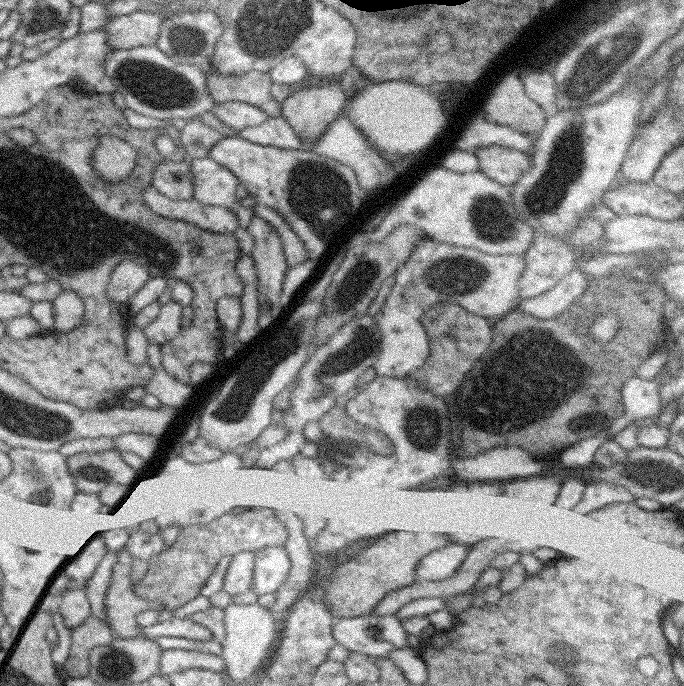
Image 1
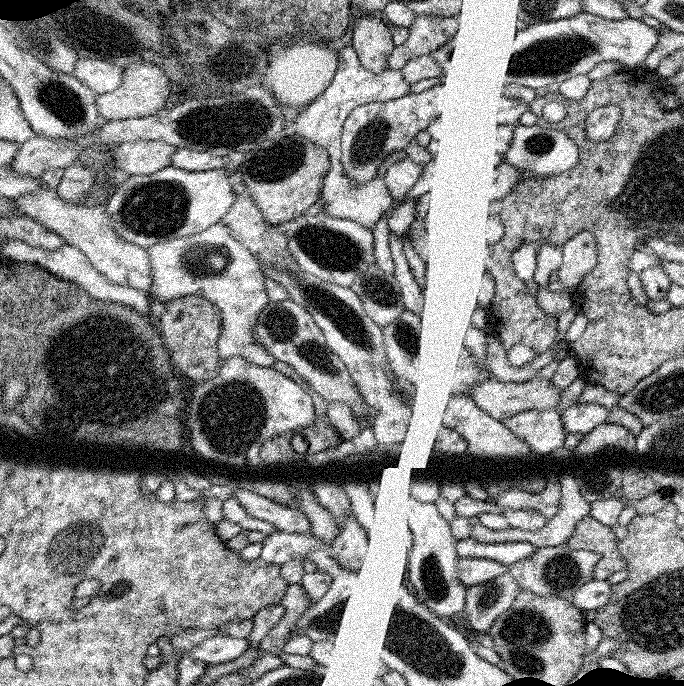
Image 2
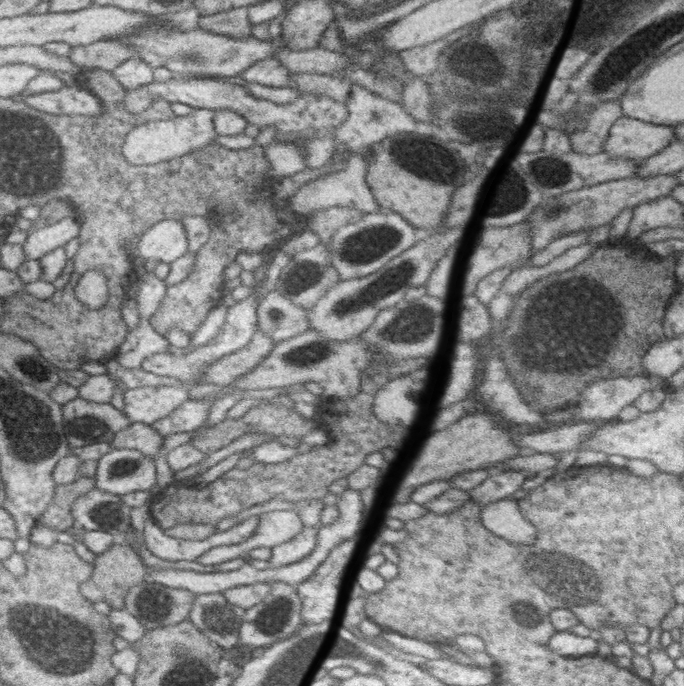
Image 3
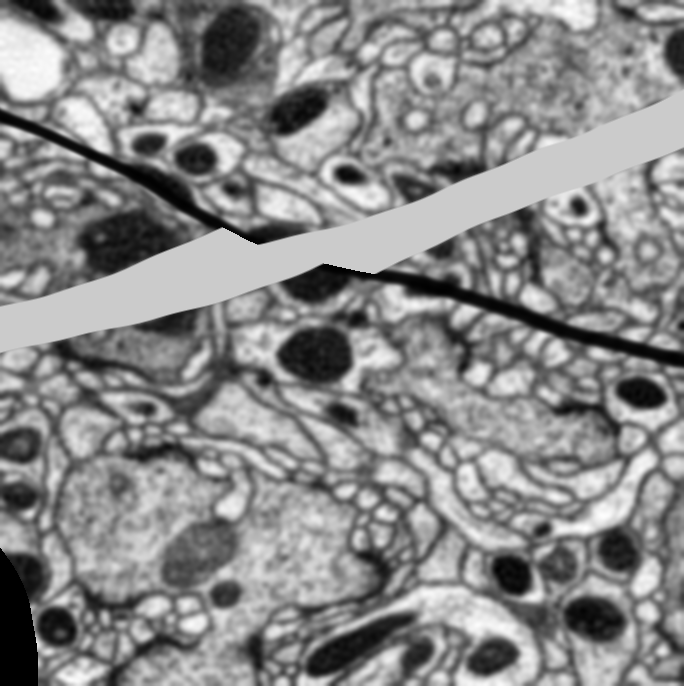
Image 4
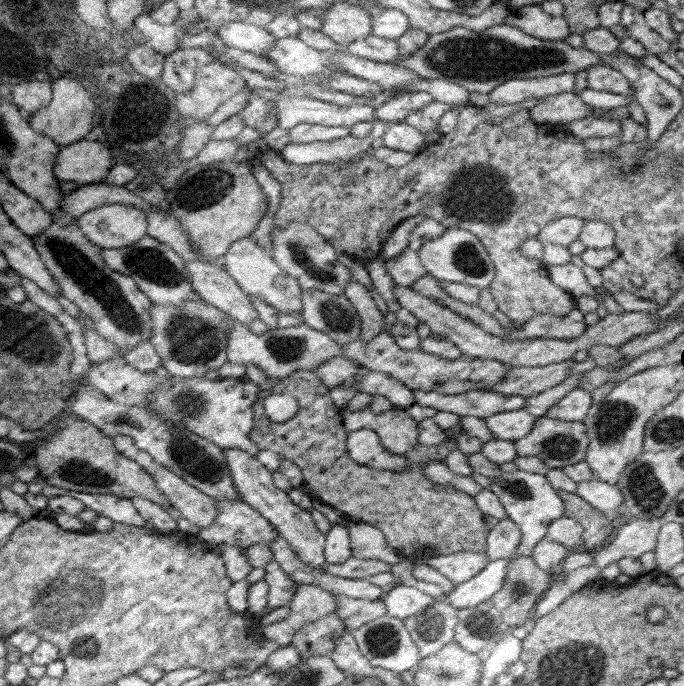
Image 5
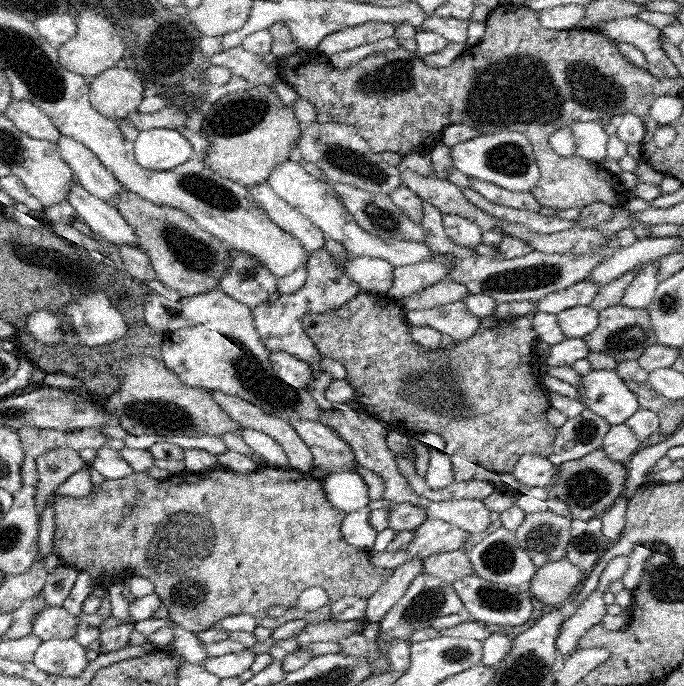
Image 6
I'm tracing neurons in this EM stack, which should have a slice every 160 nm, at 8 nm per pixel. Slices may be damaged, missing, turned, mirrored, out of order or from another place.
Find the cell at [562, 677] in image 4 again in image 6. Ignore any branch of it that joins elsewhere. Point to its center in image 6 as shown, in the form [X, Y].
[473, 680]

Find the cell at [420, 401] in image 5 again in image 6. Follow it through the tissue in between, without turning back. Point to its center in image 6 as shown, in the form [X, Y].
[581, 295]

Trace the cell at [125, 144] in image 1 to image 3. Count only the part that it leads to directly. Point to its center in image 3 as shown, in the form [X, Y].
[73, 99]

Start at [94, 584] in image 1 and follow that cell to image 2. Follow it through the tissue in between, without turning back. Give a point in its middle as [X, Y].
[573, 506]

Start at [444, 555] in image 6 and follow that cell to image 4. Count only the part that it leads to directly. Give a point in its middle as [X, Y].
[445, 563]

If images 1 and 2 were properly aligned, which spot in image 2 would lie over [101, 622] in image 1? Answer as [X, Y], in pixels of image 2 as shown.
[577, 527]

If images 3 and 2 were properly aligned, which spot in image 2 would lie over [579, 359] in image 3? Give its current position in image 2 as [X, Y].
[68, 406]

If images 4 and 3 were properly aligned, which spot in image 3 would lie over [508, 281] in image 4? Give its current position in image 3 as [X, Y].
[239, 310]

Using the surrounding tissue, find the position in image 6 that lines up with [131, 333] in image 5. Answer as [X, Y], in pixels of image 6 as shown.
[184, 260]

